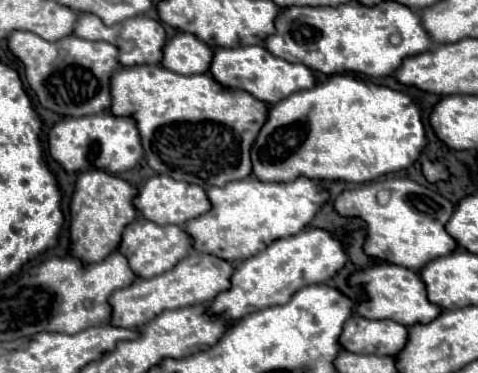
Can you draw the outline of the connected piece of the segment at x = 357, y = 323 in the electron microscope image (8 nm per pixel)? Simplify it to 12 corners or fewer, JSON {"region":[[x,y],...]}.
{"region":[[350,316],[340,346],[354,354],[396,356],[408,328]]}

